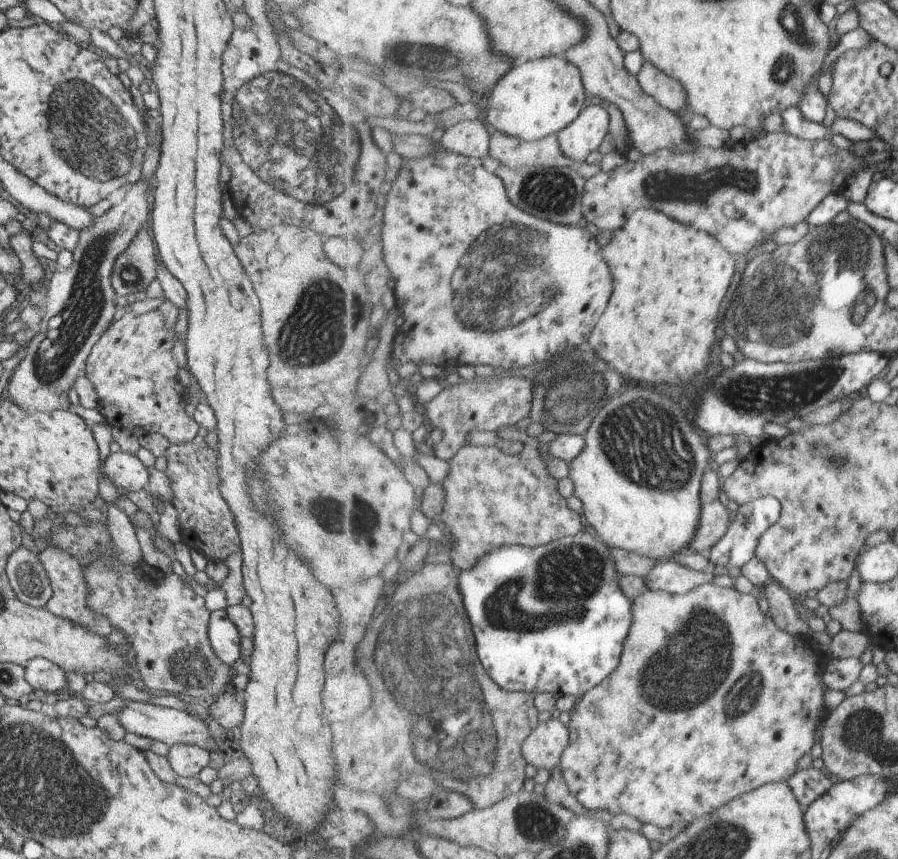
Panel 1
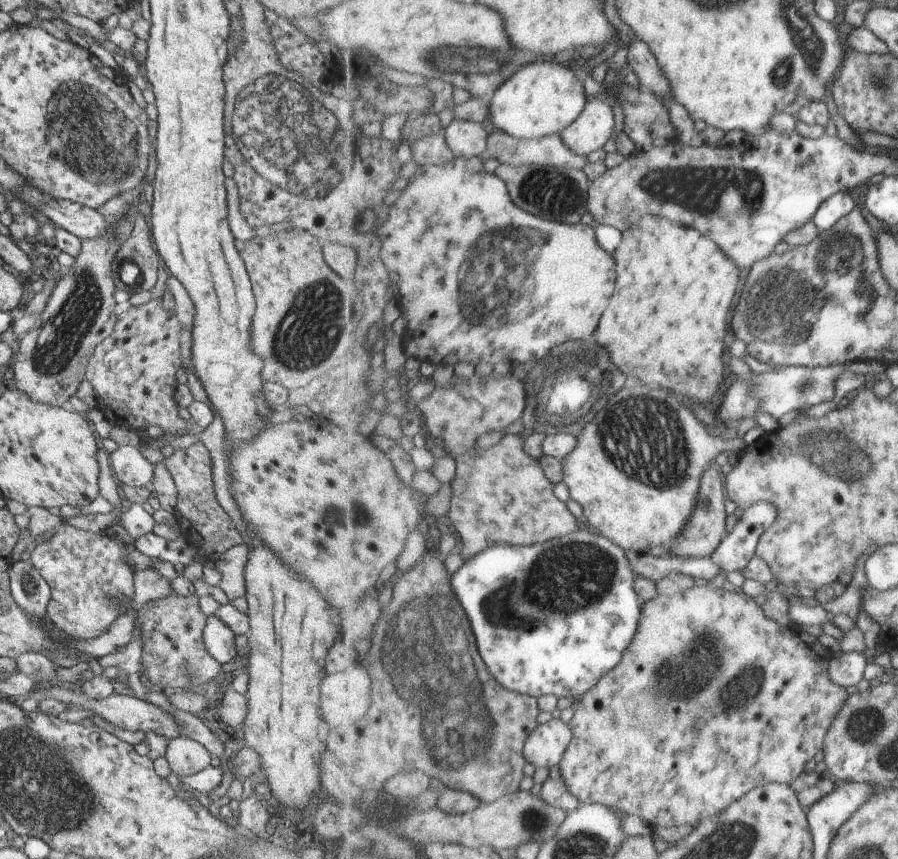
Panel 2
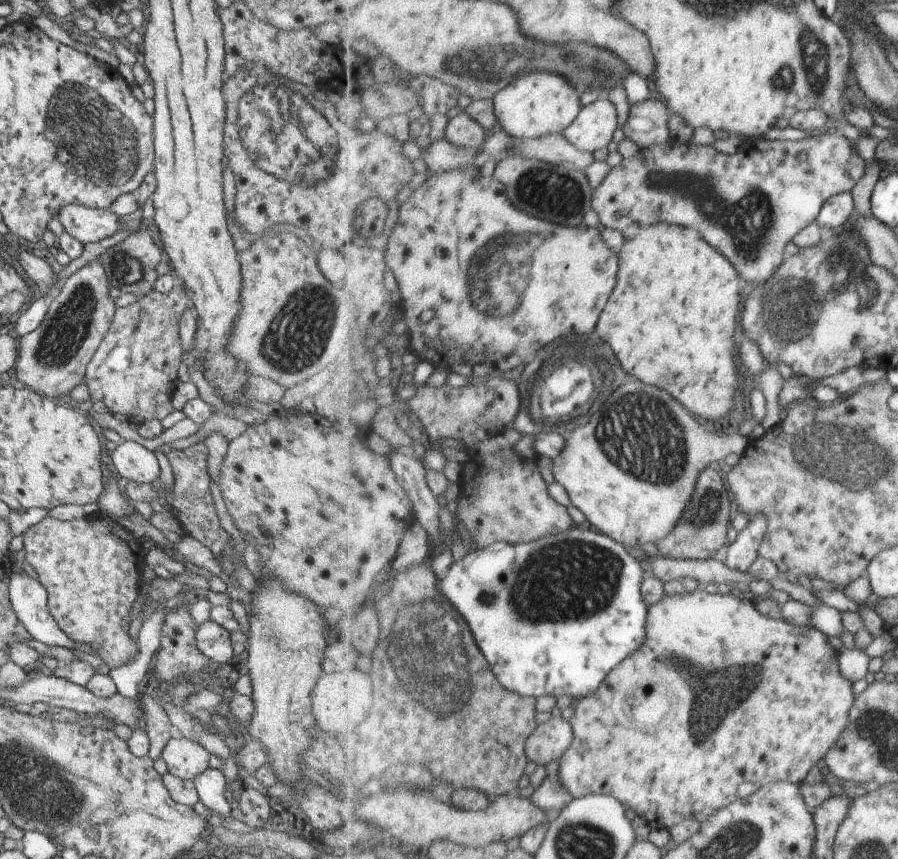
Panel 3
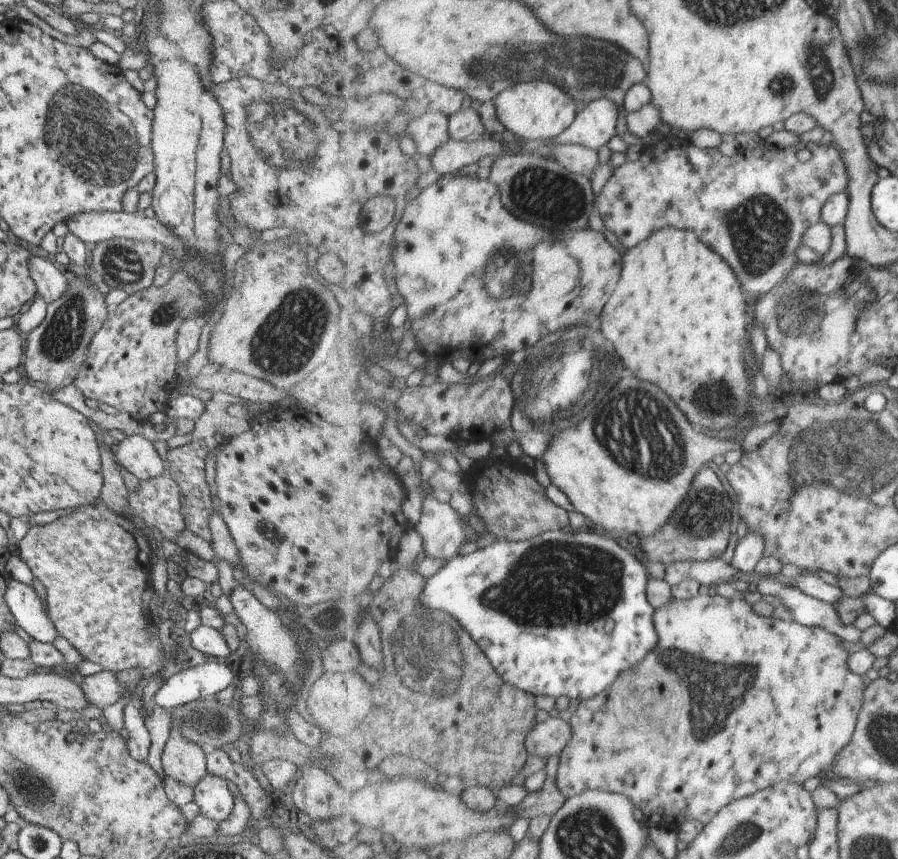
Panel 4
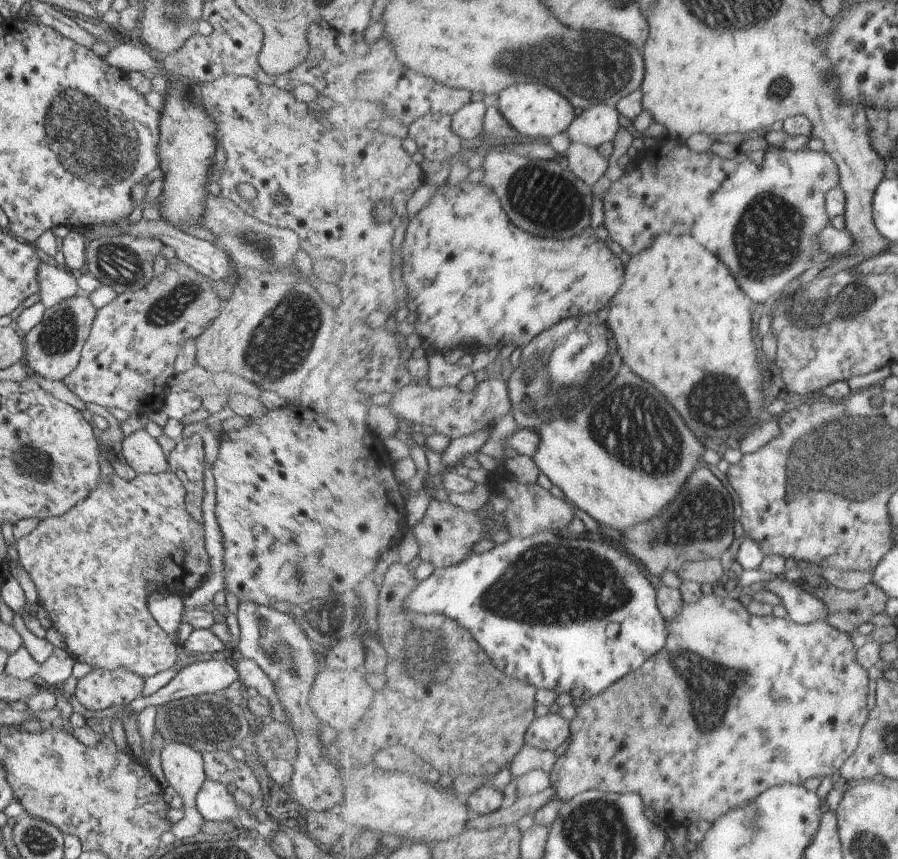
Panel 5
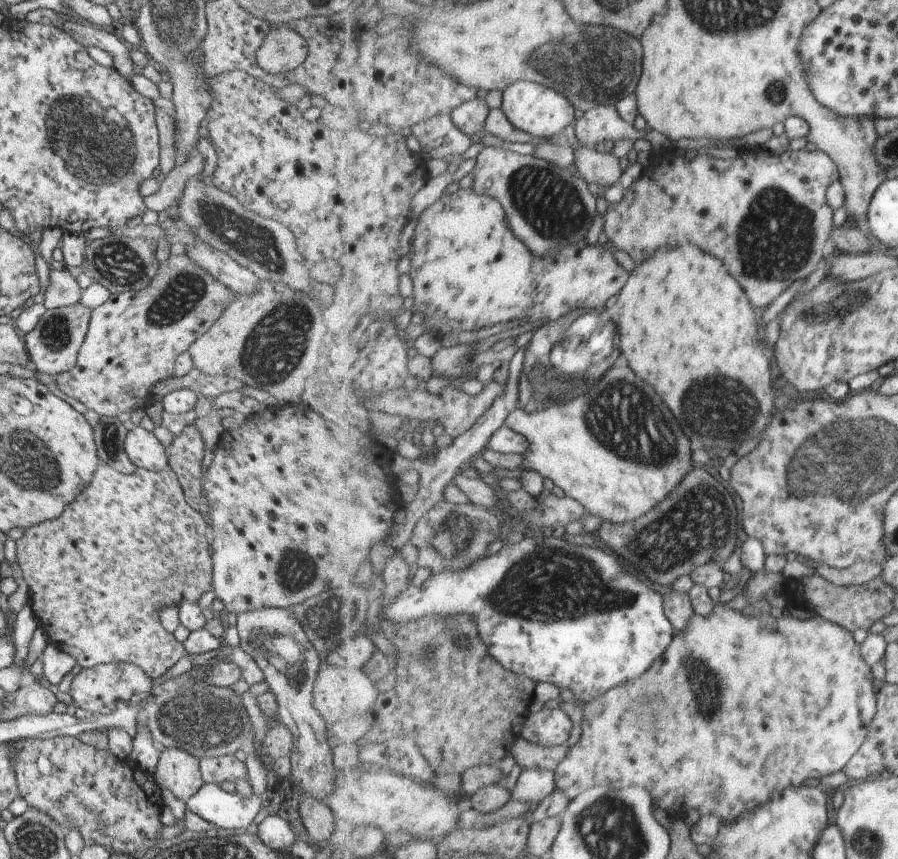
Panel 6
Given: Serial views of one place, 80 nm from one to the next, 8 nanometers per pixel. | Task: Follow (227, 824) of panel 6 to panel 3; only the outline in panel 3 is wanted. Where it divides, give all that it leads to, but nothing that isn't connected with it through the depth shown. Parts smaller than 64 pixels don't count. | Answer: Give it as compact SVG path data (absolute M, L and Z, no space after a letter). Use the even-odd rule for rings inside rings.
M207 767L203 772L191 779L198 800L206 808L206 814L211 820L215 816L229 816L230 804L225 800L225 778L221 770Z

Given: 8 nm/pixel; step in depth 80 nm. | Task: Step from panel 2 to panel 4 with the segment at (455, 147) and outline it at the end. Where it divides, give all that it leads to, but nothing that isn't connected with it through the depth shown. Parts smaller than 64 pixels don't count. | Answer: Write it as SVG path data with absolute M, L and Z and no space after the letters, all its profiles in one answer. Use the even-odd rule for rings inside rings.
M465 107L450 116L450 138L456 141L475 142L488 137L482 118L477 109Z

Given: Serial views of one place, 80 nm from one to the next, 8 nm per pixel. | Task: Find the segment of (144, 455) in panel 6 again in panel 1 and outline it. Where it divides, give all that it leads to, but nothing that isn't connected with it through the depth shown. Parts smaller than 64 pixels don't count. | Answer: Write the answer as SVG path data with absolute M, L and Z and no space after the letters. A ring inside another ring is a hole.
M118 451L109 453L100 461L100 470L116 488L117 494L135 492L148 484L148 474L135 453Z

